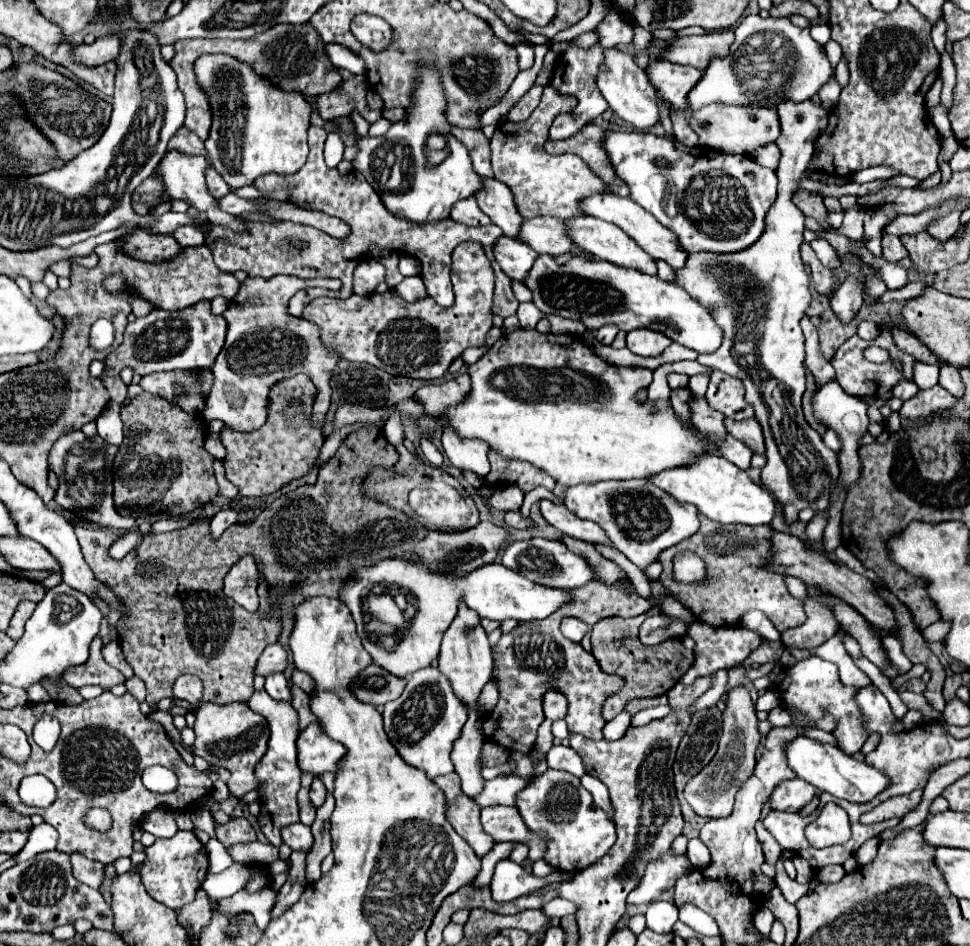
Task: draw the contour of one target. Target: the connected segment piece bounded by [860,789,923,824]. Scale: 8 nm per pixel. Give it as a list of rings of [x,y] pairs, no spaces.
[[[919,789],[908,795],[892,796],[886,802],[878,804],[874,810],[866,812],[860,820],[864,824],[870,824],[870,822],[886,820],[886,818],[902,818],[904,814],[916,809],[921,802],[922,794],[923,790]]]

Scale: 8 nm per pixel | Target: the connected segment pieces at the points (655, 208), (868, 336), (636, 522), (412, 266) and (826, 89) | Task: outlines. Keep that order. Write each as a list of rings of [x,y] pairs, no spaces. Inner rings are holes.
[[[604,130],[604,150],[608,154],[608,160],[612,162],[612,168],[616,176],[628,184],[630,188],[630,200],[640,204],[644,210],[648,210],[660,224],[664,224],[668,230],[672,230],[680,246],[686,252],[736,252],[742,248],[748,248],[752,242],[756,242],[764,230],[764,214],[776,200],[776,172],[760,166],[756,160],[740,154],[724,154],[724,152],[712,152],[704,146],[688,148],[676,140],[654,136],[652,132],[620,132],[620,130]],[[658,158],[666,160],[666,166],[658,166]],[[746,172],[754,172],[756,180],[748,180]],[[666,186],[670,186],[668,202],[662,204]]]
[[[862,320],[862,322],[858,324],[856,334],[858,334],[860,338],[864,338],[864,340],[874,340],[874,338],[878,336],[878,328],[876,328],[876,324],[874,324],[872,320]]]
[[[608,480],[608,482],[596,482],[596,484],[578,484],[572,488],[566,488],[564,492],[564,504],[570,512],[574,512],[578,518],[582,520],[592,520],[596,522],[610,538],[610,542],[630,560],[634,562],[638,568],[644,568],[652,562],[656,562],[658,554],[664,548],[670,548],[686,538],[690,538],[692,534],[698,532],[700,528],[700,520],[698,520],[698,510],[692,504],[682,504],[676,498],[672,498],[670,494],[666,494],[664,490],[652,486],[646,480]]]
[[[400,254],[400,262],[398,262],[398,270],[404,276],[416,276],[420,274],[420,260],[416,260],[410,254]]]
[[[835,76],[830,79],[828,84],[822,86],[822,88],[818,92],[818,96],[821,100],[821,105],[826,110],[832,110],[834,106],[838,103],[842,88],[838,84]]]

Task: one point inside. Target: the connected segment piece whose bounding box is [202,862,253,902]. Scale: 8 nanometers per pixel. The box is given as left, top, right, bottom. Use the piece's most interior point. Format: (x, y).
(217, 886)

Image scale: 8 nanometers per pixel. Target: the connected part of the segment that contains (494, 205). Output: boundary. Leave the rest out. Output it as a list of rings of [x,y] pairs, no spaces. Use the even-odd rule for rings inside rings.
[[[482,176],[480,180],[482,180],[482,188],[480,188],[480,192],[476,192],[480,210],[484,214],[488,214],[490,220],[494,224],[498,224],[506,236],[518,238],[522,216],[518,214],[518,210],[514,206],[510,188],[496,178]]]

